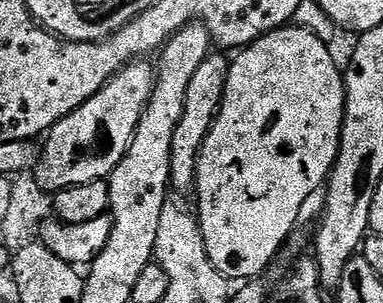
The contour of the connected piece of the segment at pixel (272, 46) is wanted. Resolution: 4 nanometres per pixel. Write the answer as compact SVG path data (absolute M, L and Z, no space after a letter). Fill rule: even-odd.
M296 27L276 29L259 39L255 39L230 60L225 94L221 100L221 109L217 112L211 131L197 155L197 180L195 182L195 194L197 193L195 212L201 224L203 243L206 244L207 255L210 256L211 263L230 282L245 283L250 279L260 278L257 276L276 259L277 252L283 249L290 235L298 228L297 220L300 219L301 212L304 211L305 204L309 201L309 196L316 189L318 192L329 180L329 173L333 170L333 164L339 151L344 114L345 79L343 70L337 67L334 60L331 59L326 41L319 39L311 31Z

